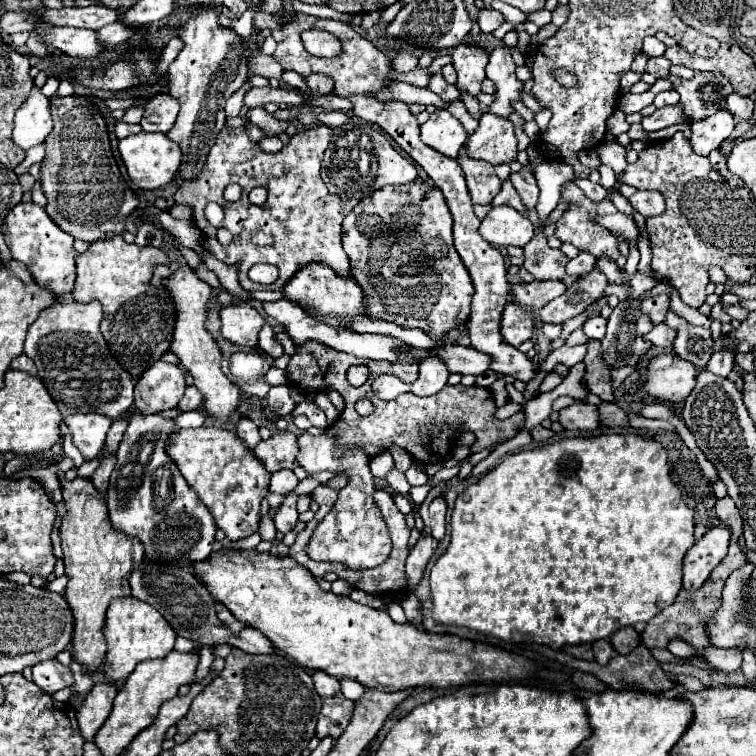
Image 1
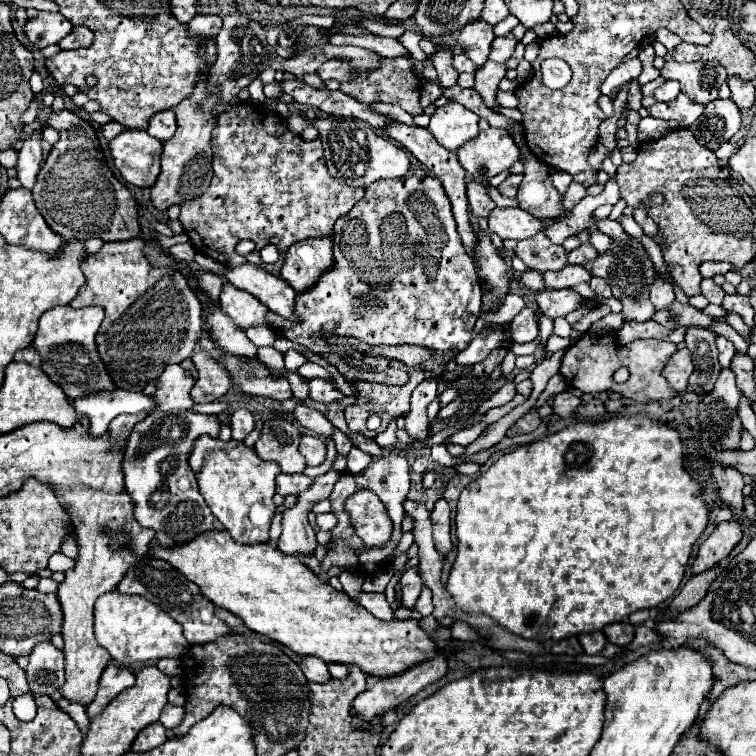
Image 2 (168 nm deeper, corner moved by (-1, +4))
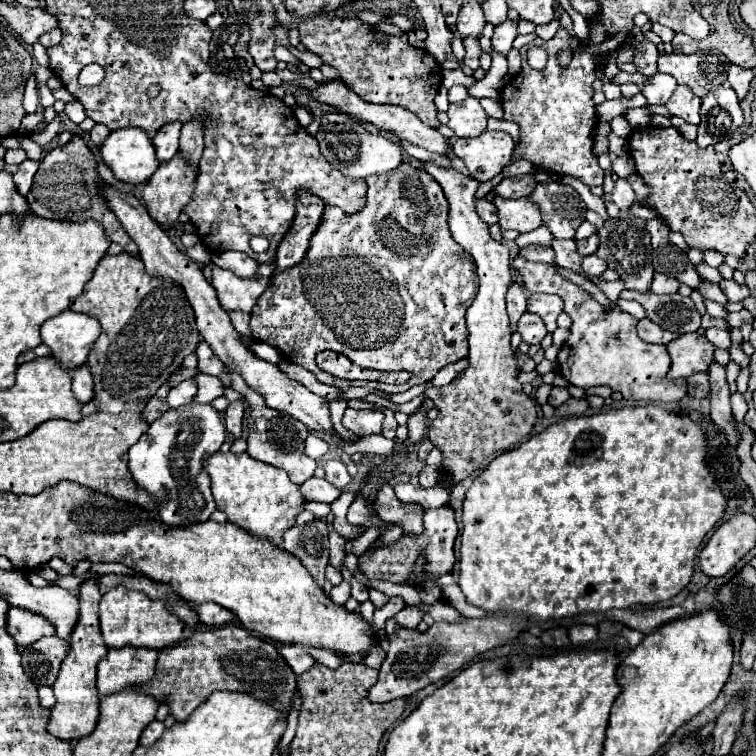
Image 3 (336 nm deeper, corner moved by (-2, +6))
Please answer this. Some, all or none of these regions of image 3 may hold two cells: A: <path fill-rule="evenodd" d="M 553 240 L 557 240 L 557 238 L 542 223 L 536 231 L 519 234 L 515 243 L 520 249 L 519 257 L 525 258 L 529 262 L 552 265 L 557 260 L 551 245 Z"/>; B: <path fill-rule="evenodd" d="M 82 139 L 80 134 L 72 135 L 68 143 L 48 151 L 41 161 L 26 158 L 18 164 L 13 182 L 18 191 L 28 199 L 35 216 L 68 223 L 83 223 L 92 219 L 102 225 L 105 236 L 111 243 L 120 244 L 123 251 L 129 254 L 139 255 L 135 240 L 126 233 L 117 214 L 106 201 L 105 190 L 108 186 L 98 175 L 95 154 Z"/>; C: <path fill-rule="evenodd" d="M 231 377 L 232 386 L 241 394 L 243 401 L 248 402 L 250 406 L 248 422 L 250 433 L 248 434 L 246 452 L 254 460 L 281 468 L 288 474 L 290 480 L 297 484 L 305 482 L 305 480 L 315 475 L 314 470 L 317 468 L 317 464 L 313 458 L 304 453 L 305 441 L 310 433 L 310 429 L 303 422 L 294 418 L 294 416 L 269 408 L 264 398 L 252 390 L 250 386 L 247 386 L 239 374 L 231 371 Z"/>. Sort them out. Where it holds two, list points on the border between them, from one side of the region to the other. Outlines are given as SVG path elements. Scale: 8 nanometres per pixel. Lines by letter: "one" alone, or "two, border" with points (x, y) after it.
A: two, border (550, 245), (530, 244), (520, 249)
B: two, border (40, 161), (32, 178), (26, 195)
C: one

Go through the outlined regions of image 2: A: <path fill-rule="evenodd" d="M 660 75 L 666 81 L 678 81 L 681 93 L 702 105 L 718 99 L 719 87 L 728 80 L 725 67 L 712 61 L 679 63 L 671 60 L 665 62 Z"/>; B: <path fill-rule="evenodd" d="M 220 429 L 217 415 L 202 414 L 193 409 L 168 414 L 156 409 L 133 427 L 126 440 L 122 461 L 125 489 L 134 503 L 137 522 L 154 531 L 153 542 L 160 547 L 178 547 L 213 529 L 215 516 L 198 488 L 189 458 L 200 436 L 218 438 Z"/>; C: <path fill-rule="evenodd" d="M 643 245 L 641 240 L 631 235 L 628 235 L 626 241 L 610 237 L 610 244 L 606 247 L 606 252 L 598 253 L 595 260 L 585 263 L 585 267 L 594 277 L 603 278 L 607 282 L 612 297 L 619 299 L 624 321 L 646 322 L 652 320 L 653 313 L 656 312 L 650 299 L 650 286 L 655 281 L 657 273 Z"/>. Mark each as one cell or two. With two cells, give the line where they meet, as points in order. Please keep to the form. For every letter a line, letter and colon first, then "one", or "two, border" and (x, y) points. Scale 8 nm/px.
A: one
B: one
C: one

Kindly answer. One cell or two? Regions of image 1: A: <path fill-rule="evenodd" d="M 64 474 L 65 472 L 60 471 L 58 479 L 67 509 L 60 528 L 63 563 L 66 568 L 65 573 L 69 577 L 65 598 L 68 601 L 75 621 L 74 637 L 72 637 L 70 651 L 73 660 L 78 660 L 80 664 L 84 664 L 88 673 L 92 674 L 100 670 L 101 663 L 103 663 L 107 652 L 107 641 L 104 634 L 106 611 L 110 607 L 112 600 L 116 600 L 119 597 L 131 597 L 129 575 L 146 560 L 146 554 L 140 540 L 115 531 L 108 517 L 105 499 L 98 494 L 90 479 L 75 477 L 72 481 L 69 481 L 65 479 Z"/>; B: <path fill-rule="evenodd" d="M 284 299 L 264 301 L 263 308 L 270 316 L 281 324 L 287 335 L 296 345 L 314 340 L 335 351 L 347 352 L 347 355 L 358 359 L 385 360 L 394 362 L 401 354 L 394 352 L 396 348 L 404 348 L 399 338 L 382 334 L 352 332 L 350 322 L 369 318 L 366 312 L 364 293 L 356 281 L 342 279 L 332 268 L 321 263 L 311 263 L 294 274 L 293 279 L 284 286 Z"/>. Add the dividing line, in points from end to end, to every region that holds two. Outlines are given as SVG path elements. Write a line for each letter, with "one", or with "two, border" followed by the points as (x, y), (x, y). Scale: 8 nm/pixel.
A: one
B: two, border (284, 299), (296, 303), (310, 315), (332, 327), (344, 328), (350, 331)

